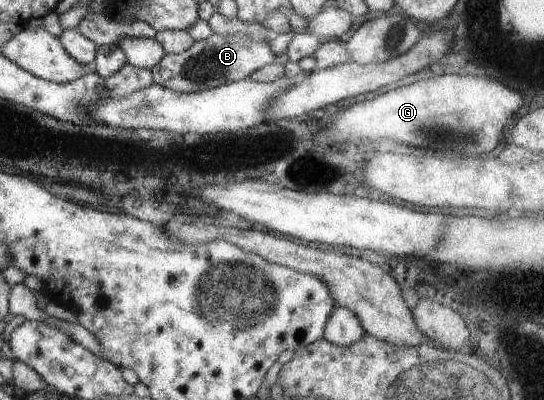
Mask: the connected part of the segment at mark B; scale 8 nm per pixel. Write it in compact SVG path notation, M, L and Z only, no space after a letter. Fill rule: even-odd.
M212 33L205 39L194 41L189 49L181 53L165 54L157 65L149 68L153 84L160 85L177 93L198 92L247 78L253 71L271 63L287 61L285 52L275 55L269 51L268 41L251 41L245 35L217 35Z

